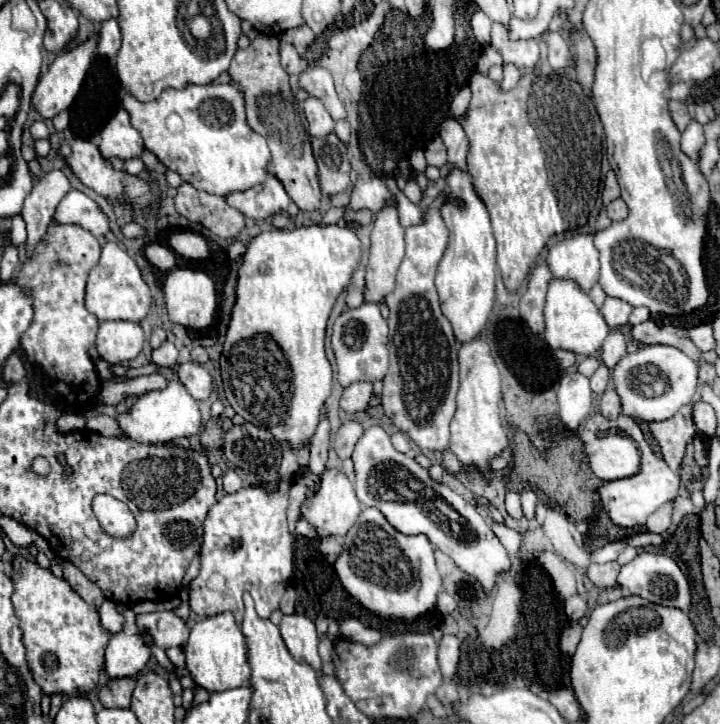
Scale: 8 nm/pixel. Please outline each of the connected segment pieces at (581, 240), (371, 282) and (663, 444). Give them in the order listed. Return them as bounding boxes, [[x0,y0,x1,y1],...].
[[546,233,600,291],[366,201,404,303],[650,407,696,471]]

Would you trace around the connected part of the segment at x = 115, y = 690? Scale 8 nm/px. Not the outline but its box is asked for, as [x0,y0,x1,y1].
[100,677,136,707]

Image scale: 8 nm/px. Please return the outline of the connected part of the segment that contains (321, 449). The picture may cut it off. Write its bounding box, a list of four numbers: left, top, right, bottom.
[308,417,330,475]

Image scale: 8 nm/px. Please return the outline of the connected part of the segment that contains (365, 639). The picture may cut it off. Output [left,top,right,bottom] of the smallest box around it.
[340,615,382,645]

